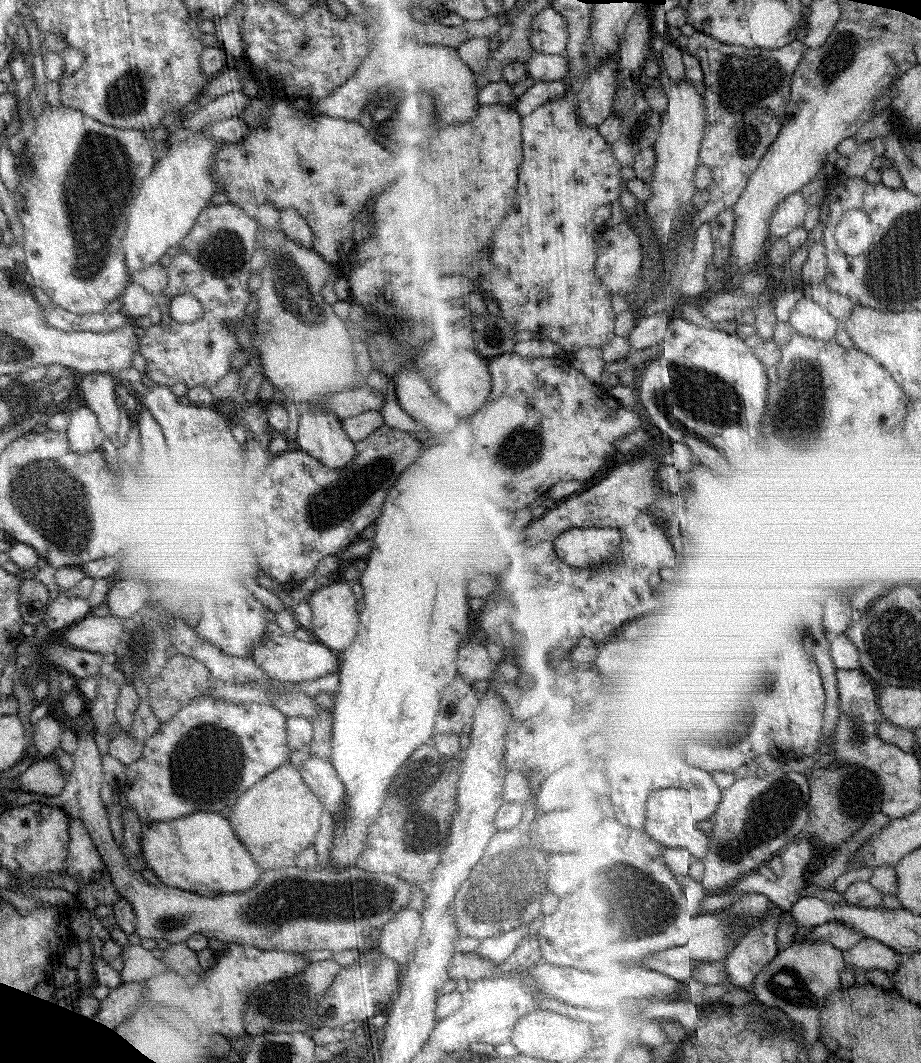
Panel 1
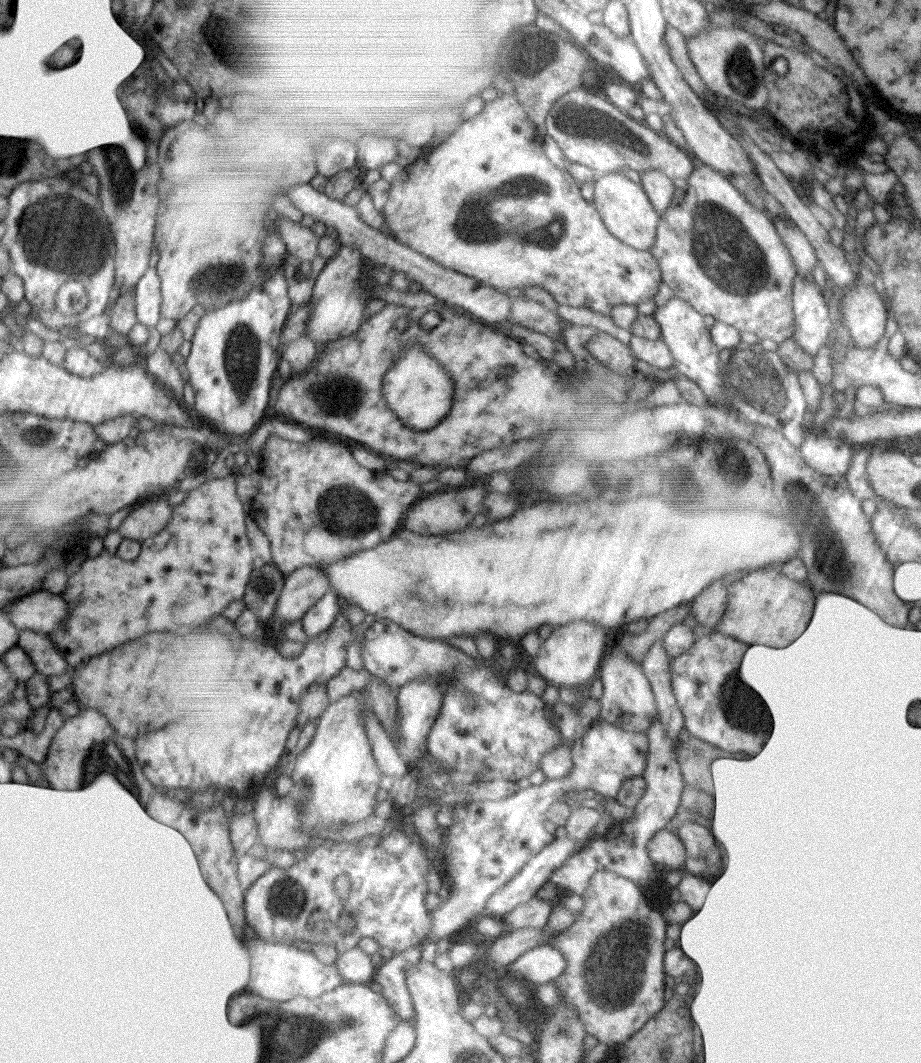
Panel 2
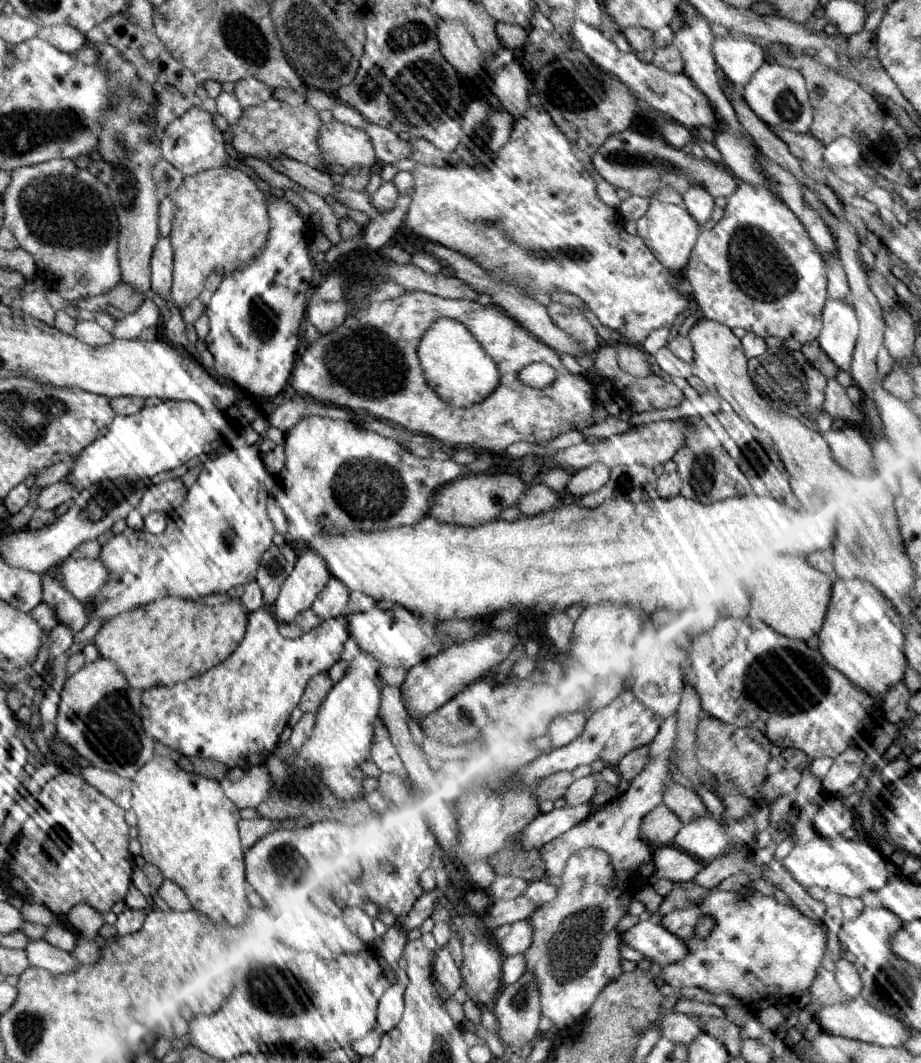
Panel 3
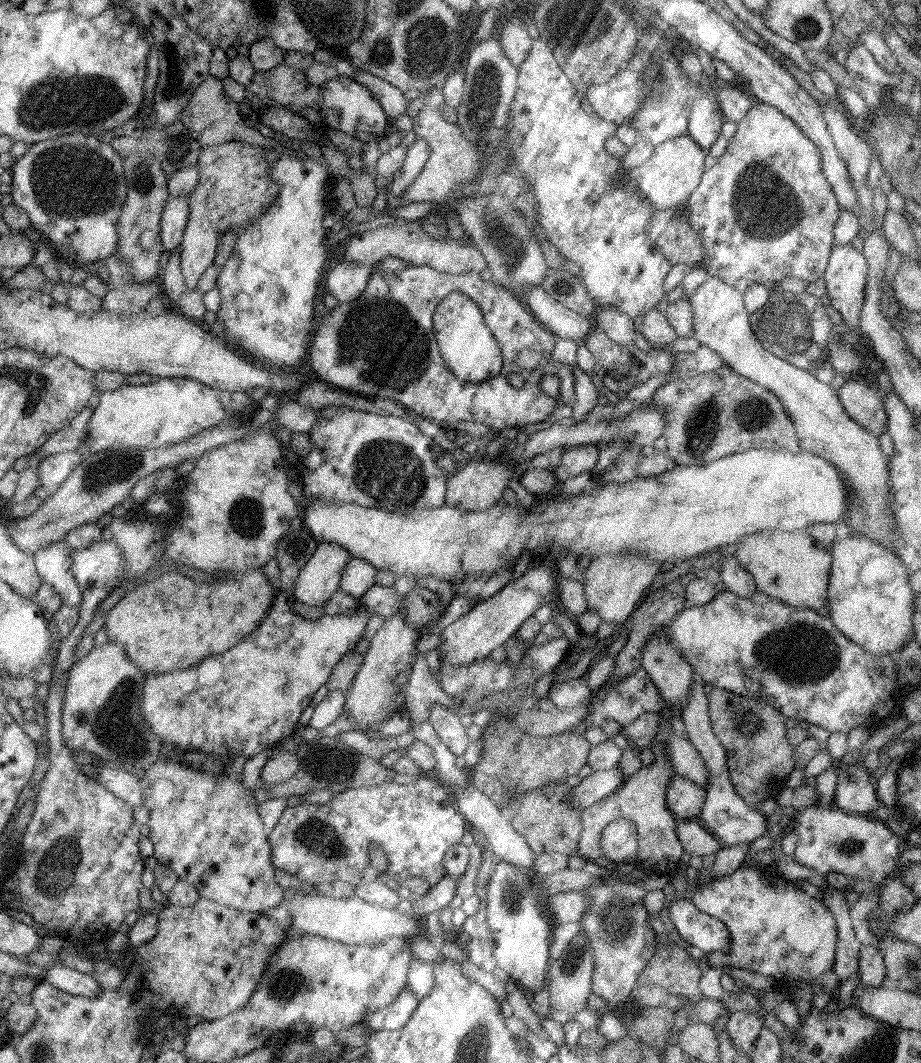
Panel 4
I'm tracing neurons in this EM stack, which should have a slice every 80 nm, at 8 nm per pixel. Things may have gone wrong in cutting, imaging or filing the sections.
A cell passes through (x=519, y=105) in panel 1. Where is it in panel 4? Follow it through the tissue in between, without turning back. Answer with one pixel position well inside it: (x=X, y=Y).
(x=55, y=566)

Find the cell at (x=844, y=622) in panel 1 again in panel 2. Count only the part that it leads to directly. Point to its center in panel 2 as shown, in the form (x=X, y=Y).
(x=374, y=154)

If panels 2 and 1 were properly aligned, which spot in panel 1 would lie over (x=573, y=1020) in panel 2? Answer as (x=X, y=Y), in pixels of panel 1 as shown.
(x=21, y=442)

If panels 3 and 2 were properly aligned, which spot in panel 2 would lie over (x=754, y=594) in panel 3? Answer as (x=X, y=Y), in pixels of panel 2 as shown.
(x=727, y=613)

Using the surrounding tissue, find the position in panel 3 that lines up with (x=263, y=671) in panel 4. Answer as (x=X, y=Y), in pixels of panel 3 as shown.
(x=243, y=689)

